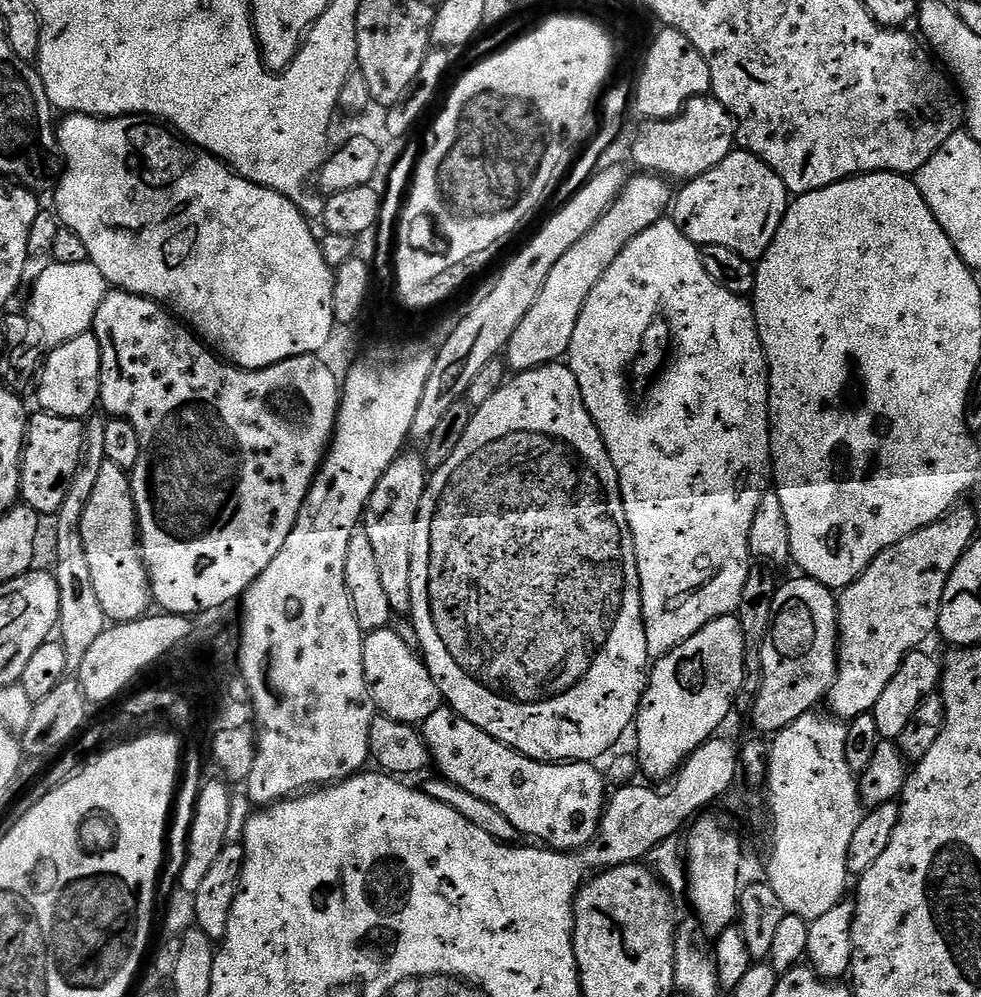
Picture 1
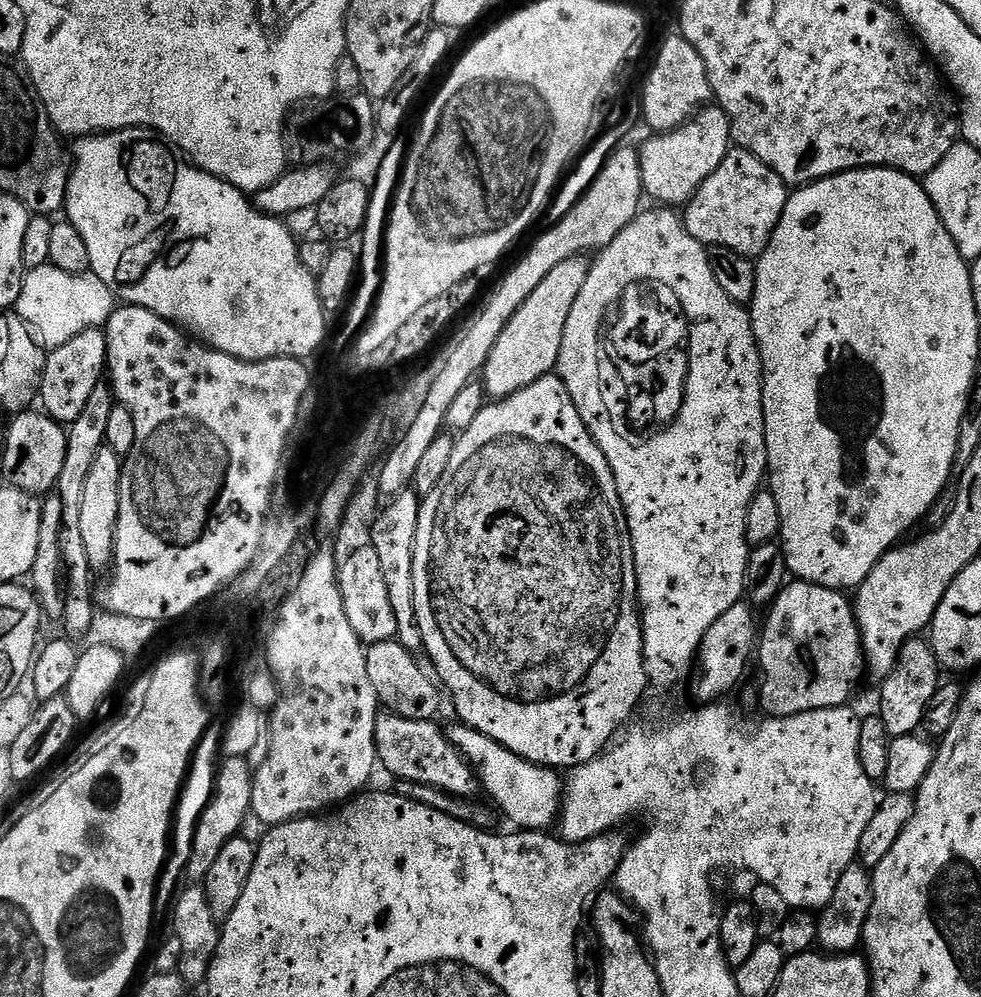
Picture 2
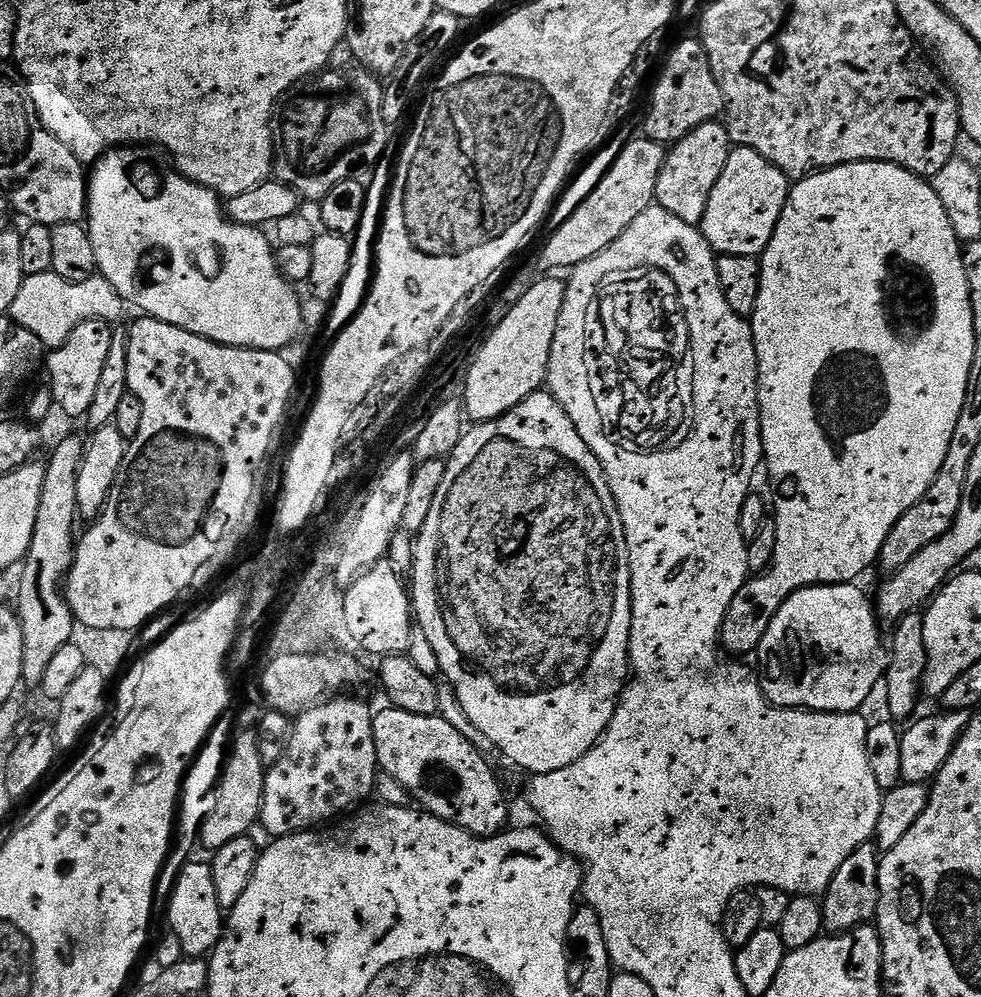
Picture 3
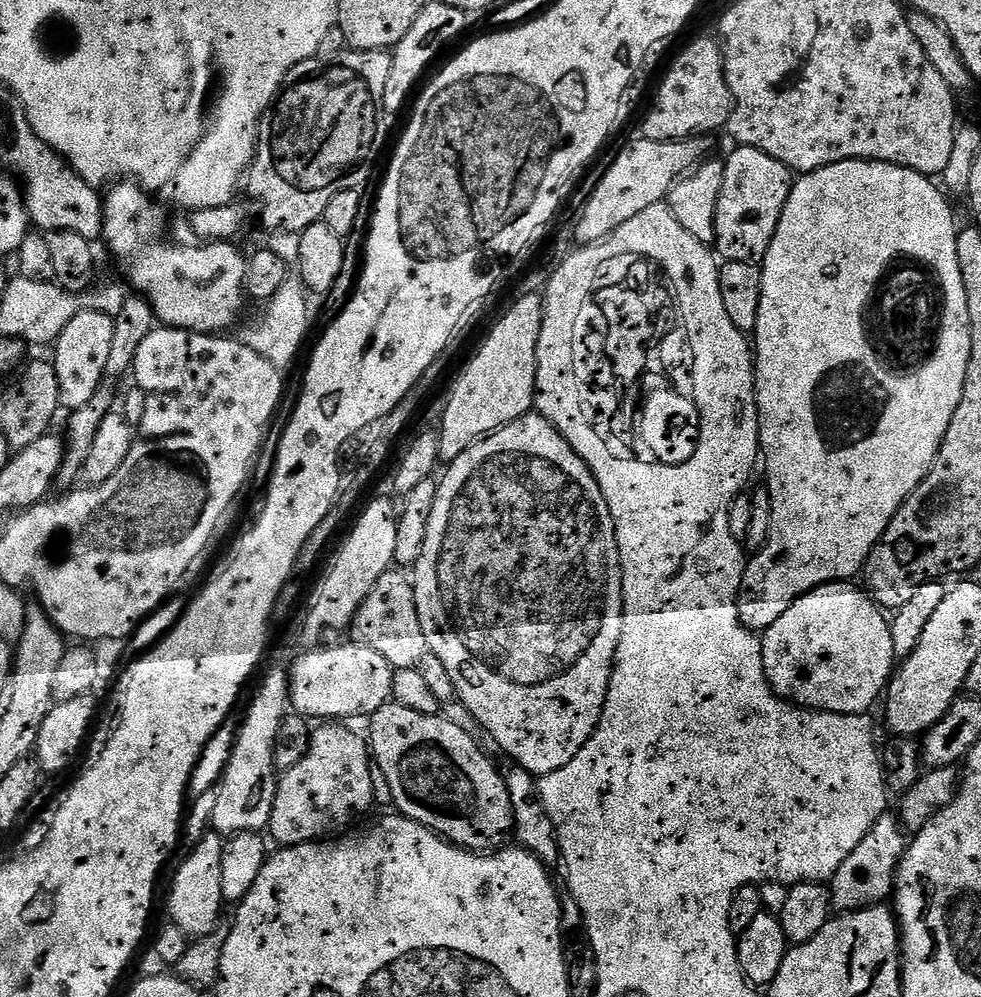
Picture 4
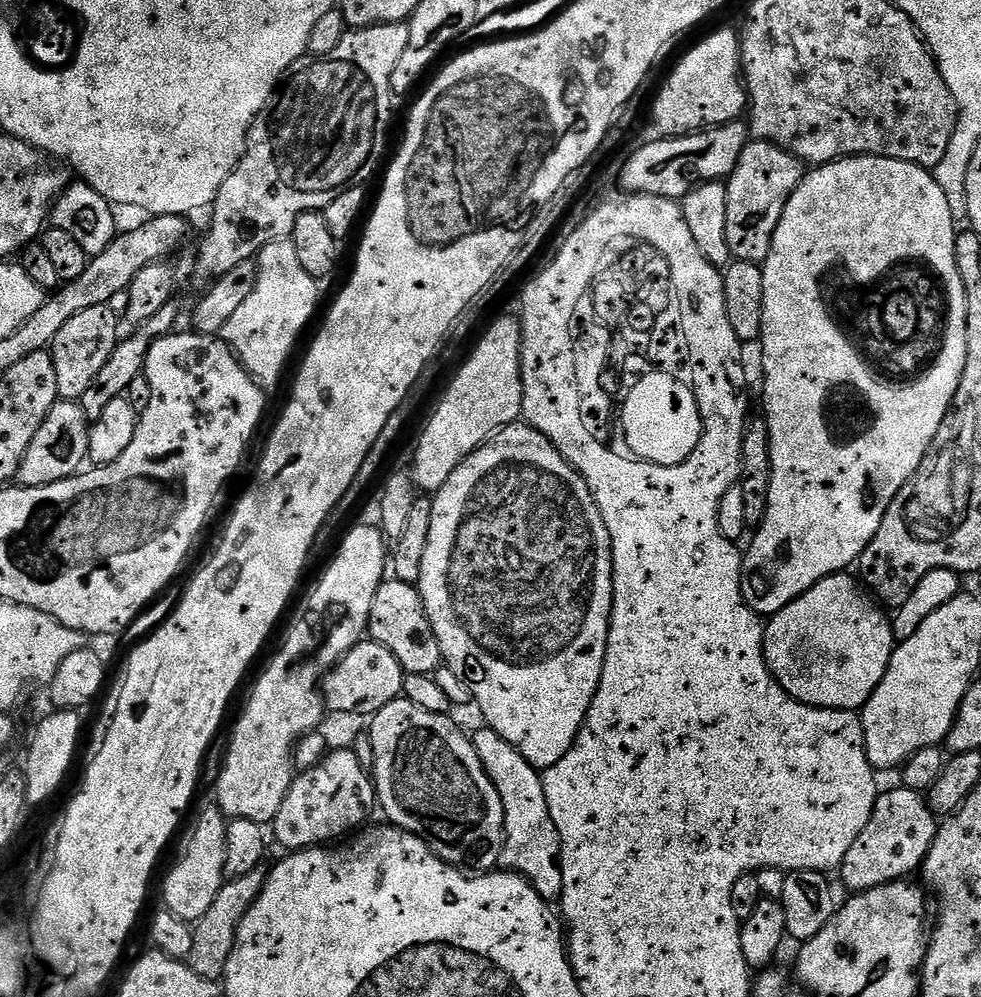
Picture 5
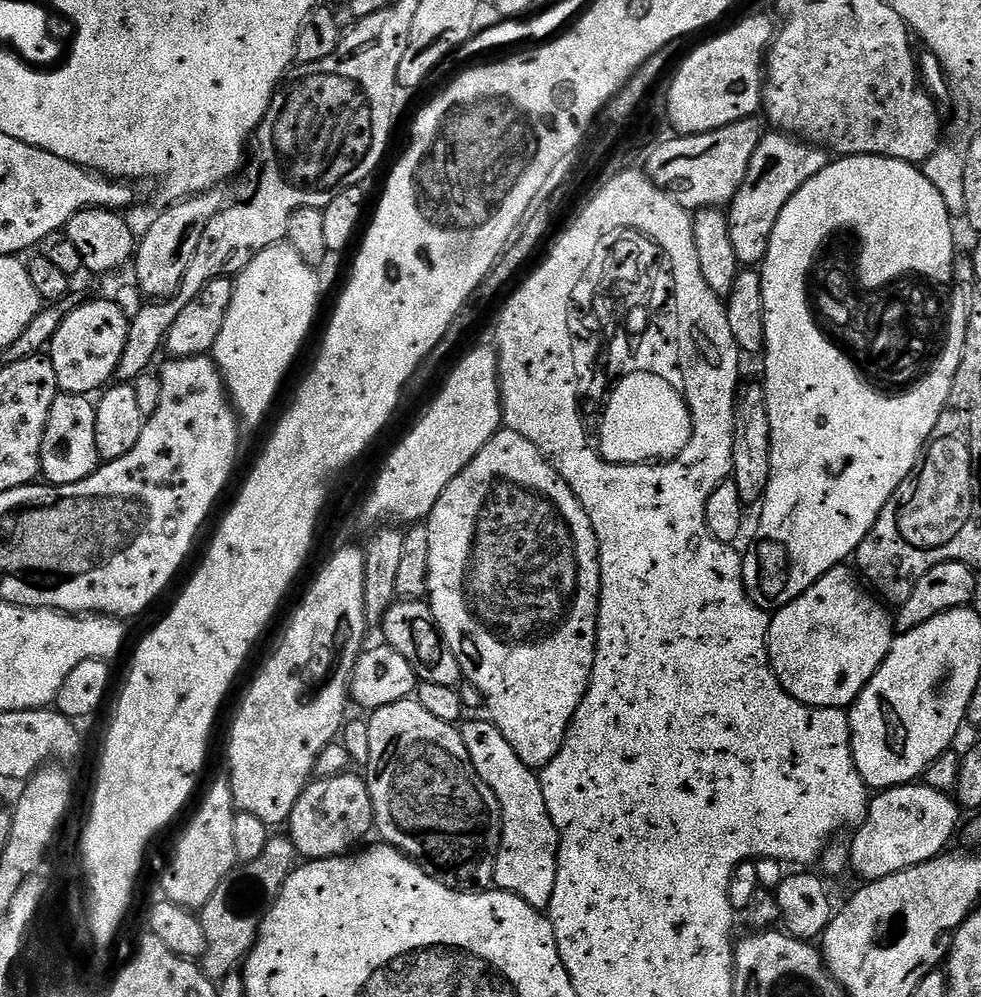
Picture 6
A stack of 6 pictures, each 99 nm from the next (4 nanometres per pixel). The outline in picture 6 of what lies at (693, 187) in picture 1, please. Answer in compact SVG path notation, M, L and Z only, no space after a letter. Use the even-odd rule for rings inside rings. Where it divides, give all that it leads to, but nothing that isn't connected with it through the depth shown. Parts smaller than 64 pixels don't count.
M779 130L769 131L758 142L754 158L746 170L746 178L738 194L727 205L730 243L734 246L740 266L759 266L764 263L766 250L770 250L770 234L774 234L774 222L782 214L782 206L794 198L794 194L814 174L830 163L830 156L823 147L813 146L799 138L793 138Z

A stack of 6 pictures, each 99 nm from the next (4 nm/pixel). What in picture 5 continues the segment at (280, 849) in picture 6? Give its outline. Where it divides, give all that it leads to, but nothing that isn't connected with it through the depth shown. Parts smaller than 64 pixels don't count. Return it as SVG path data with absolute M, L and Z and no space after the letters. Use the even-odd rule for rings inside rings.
M260 870L225 879L224 885L218 890L218 898L214 898L210 910L206 910L204 917L194 924L194 950L190 950L186 961L194 970L194 974L207 980L223 981L230 954L236 949L238 926L252 903L258 898L258 894L262 894L265 879L265 873Z

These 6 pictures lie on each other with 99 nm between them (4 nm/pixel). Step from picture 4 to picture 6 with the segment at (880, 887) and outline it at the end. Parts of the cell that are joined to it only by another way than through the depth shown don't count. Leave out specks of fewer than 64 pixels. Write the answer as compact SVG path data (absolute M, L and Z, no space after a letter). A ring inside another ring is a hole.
M913 782L911 784L899 784L897 788L886 788L880 791L877 791L875 795L871 797L868 801L868 813L866 818L860 825L855 829L852 844L850 843L850 868L854 873L857 872L861 876L861 881L871 882L874 880L881 880L882 878L890 878L890 874L898 874L902 870L907 868L913 868L918 866L922 862L927 860L932 860L935 856L941 855L945 851L944 848L952 840L952 835L956 832L956 823L960 820L960 815L962 815L961 809L958 807L955 799L947 792L939 792L934 790L931 786L923 782Z

